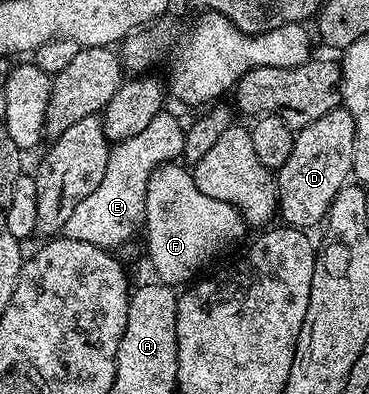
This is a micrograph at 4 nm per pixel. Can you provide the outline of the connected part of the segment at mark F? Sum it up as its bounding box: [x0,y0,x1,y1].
[142,161,249,285]

